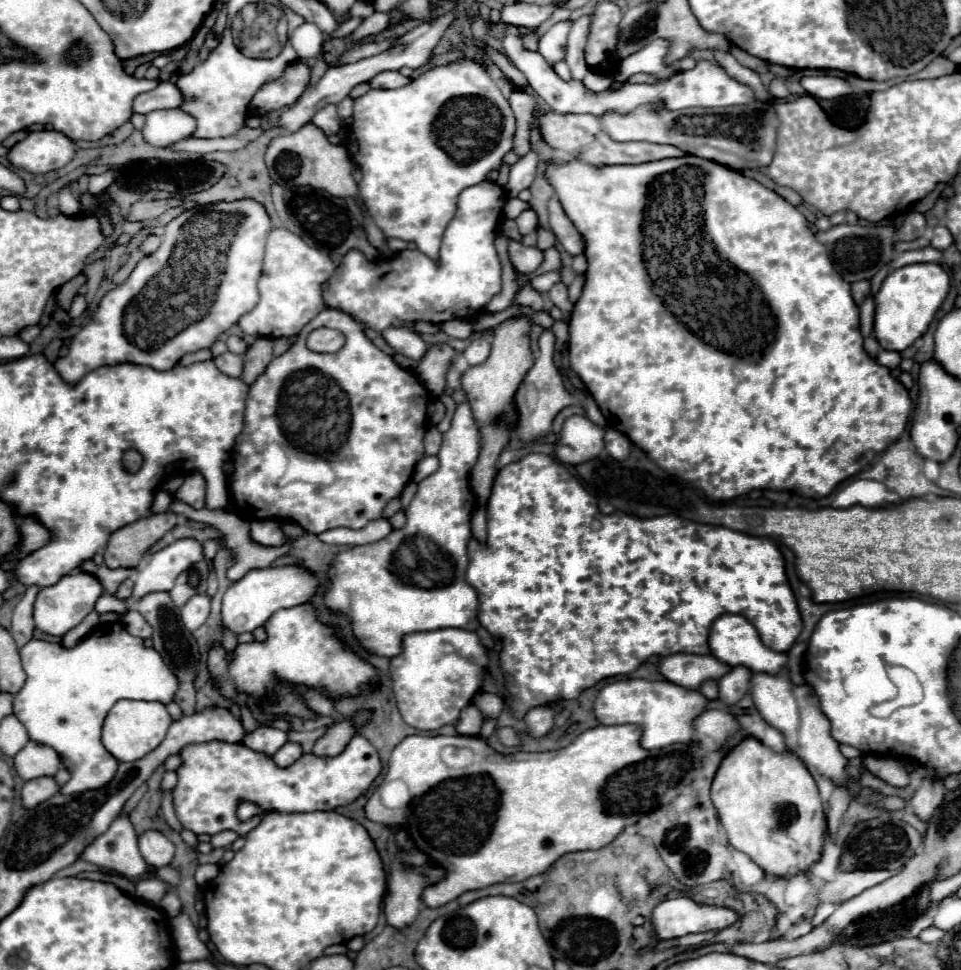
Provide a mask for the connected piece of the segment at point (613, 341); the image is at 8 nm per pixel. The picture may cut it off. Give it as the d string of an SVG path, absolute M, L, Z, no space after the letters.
M693 155L659 159L641 165L591 167L583 161L567 161L561 165L551 163L547 167L547 177L557 191L567 217L585 239L585 257L589 263L583 293L575 303L569 319L571 369L581 377L581 381L593 395L609 427L625 433L661 469L693 483L717 501L733 499L753 489L783 489L801 493L811 499L821 499L829 495L841 481L851 479L853 471L861 467L861 459L865 459L865 455L873 455L873 459L877 459L891 443L895 443L903 435L911 411L907 389L903 389L903 385L893 379L887 367L881 367L871 357L867 357L863 349L863 337L859 333L859 307L851 297L849 285L841 279L841 275L837 275L825 247L811 233L803 213L799 213L775 191L763 187L751 177L745 177L739 171Z

